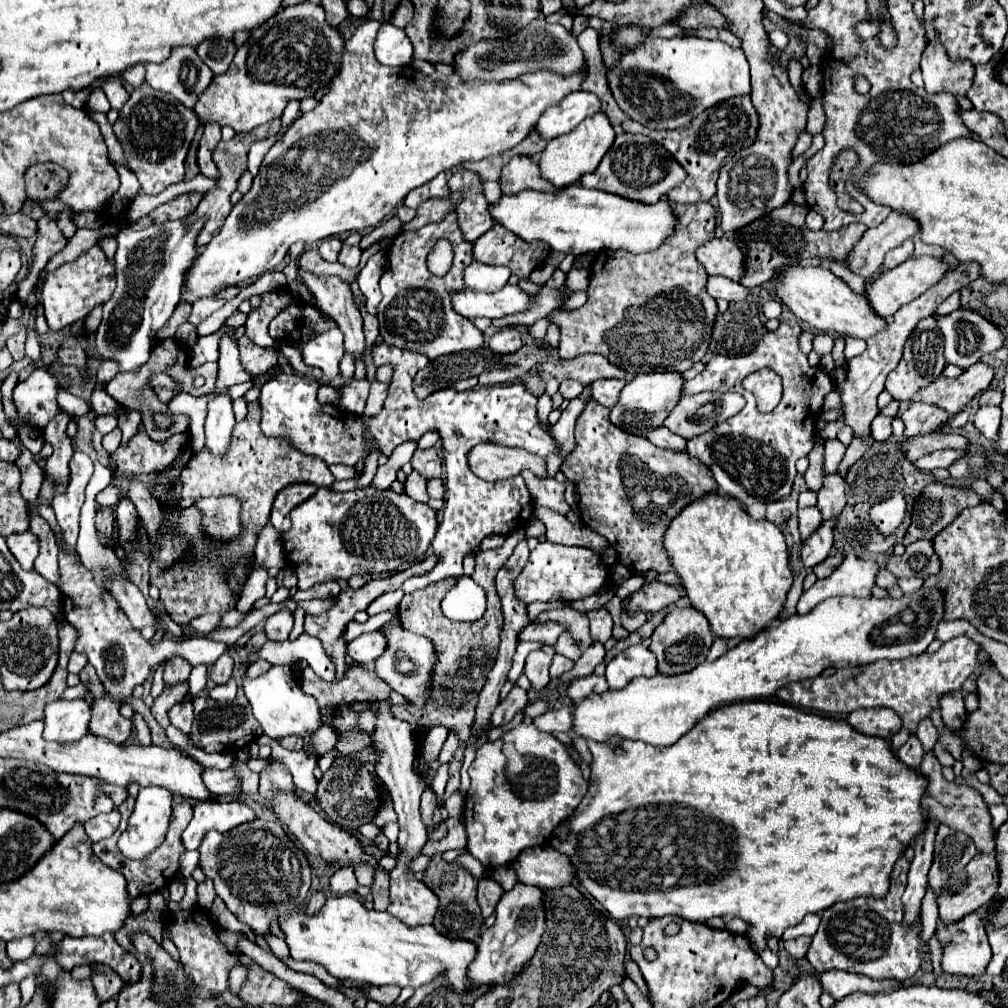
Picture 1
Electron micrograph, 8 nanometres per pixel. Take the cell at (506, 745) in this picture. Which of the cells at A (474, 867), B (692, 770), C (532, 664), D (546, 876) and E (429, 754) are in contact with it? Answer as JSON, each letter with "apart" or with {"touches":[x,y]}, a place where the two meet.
{"A":{"touches":[477,859]},"B":{"touches":[573,813]},"C":"apart","D":{"touches":[526,848]},"E":"apart"}

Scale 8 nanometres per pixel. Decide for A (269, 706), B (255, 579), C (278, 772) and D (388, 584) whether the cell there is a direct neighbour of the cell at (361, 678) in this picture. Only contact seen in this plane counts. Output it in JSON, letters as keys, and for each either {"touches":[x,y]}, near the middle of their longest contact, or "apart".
{"A":{"touches":[307,693]},"B":"apart","C":"apart","D":{"touches":[342,676]}}

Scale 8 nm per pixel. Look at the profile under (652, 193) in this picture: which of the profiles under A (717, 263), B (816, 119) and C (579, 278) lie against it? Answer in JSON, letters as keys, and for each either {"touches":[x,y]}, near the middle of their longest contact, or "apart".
{"A":"apart","B":"apart","C":"apart"}

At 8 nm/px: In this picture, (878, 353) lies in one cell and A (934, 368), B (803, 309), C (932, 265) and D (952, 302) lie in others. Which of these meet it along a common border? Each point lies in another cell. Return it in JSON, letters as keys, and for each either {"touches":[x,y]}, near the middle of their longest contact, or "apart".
{"A":{"touches":[902,349]},"B":{"touches":[879,331]},"C":{"touches":[919,295]},"D":{"touches":[944,299]}}

